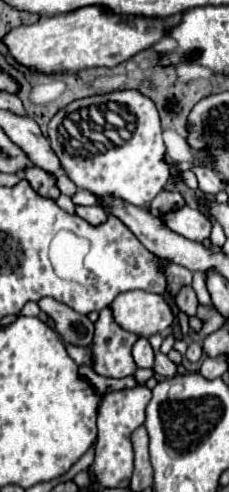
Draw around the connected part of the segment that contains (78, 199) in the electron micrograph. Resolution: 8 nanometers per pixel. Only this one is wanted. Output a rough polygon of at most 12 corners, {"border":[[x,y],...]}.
{"border":[[78,190],[72,197],[75,205],[99,205],[96,195]]}

